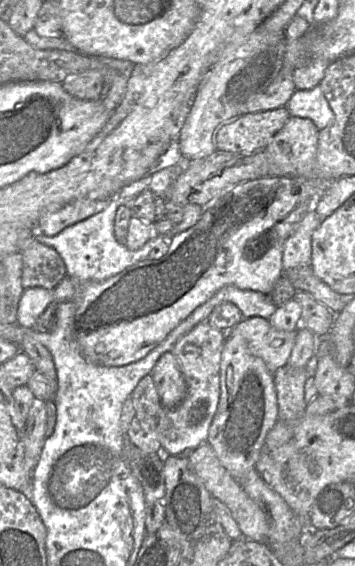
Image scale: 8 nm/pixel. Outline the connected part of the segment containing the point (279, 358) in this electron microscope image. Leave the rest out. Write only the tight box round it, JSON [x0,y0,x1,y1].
[226,317,296,373]

